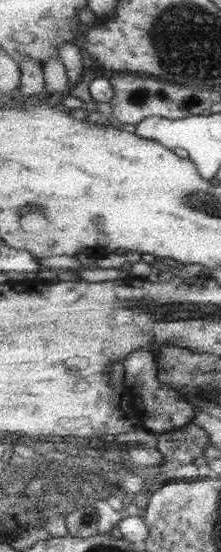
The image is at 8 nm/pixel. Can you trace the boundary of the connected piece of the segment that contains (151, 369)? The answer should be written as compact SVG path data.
M138 350L136 354L130 354L126 360L128 368L128 380L126 386L130 388L130 394L134 396L134 406L142 410L144 414L144 428L159 435L164 432L184 428L194 420L194 414L198 409L187 402L184 394L174 387L166 386L158 380L158 364L154 360L152 352Z

